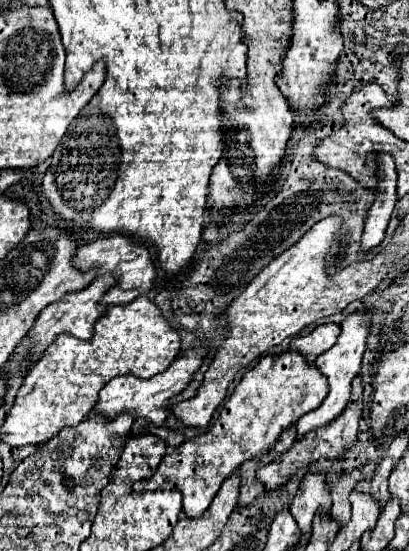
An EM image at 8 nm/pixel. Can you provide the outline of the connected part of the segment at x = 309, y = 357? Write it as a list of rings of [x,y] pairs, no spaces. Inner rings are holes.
[[[323,323],[323,325],[317,325],[309,335],[291,339],[289,349],[299,351],[307,363],[313,363],[323,351],[335,345],[337,337],[339,337],[339,325]]]

